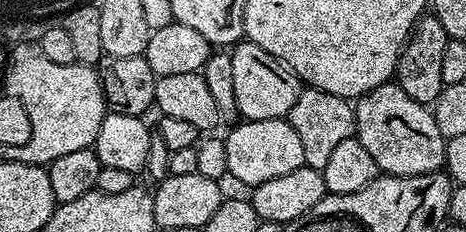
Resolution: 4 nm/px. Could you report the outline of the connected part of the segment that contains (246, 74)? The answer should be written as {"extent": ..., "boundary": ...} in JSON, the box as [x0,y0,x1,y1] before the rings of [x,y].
{"extent":[231,40,303,120],"boundary":[[[242,40],[232,47],[231,72],[235,83],[235,104],[242,119],[255,120],[288,119],[295,100],[299,100],[303,83],[295,72],[291,72],[271,52],[263,52],[259,44]]]}

